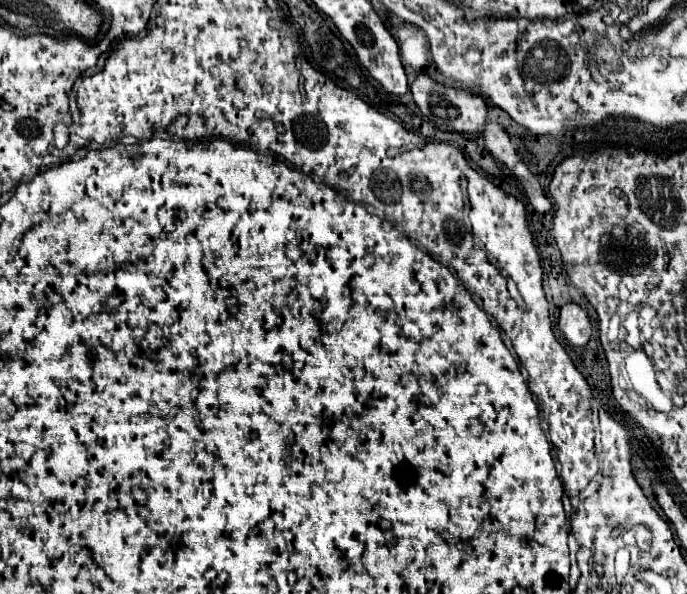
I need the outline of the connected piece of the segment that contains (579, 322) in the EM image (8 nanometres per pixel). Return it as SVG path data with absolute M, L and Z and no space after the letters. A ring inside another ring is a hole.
M566 304L560 310L560 330L570 344L584 346L592 334L590 318L578 304Z

